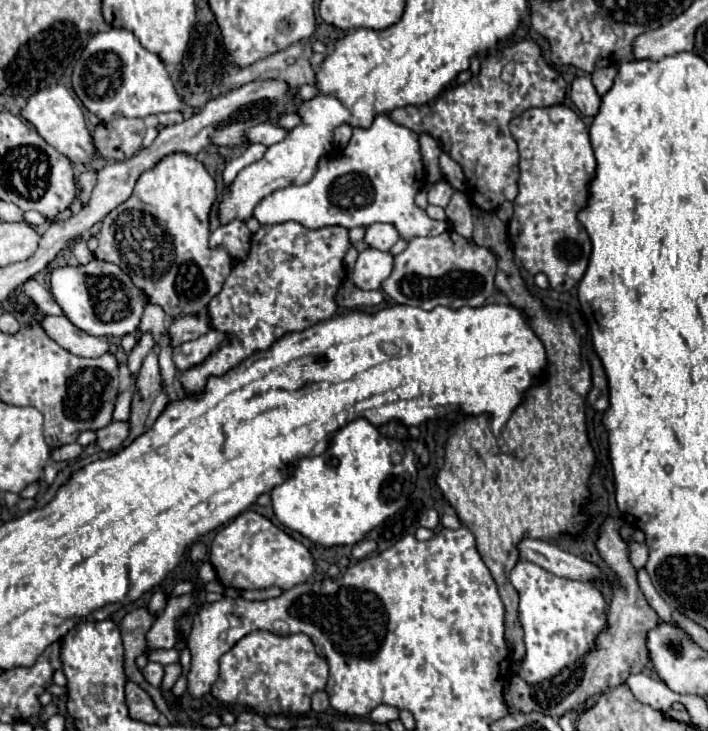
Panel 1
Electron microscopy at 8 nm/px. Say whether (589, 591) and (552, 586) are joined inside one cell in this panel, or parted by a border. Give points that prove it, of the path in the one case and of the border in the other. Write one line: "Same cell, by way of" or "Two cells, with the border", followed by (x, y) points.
Same cell, by way of (570, 604)

